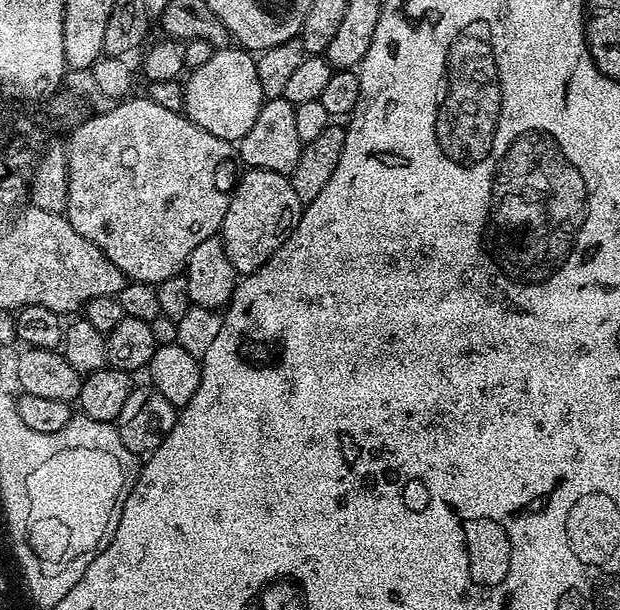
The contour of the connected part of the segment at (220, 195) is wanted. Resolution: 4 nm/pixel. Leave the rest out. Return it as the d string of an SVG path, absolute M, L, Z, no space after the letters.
M150 98L135 99L112 103L108 112L96 111L66 137L69 198L65 215L73 230L97 245L128 281L157 285L180 275L193 250L222 229L237 183L235 167L241 161L232 141L201 130L183 112L165 110Z

